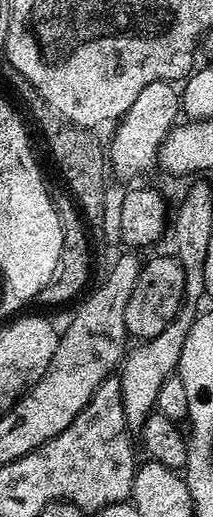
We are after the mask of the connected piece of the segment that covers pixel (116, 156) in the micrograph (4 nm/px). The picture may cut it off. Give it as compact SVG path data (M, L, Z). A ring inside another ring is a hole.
M159 81L144 87L115 126L117 129L111 143L108 143L108 161L111 170L113 167L118 176L130 179L146 172L152 165L154 167L159 158L161 144L177 122L181 107L181 94L171 82Z

